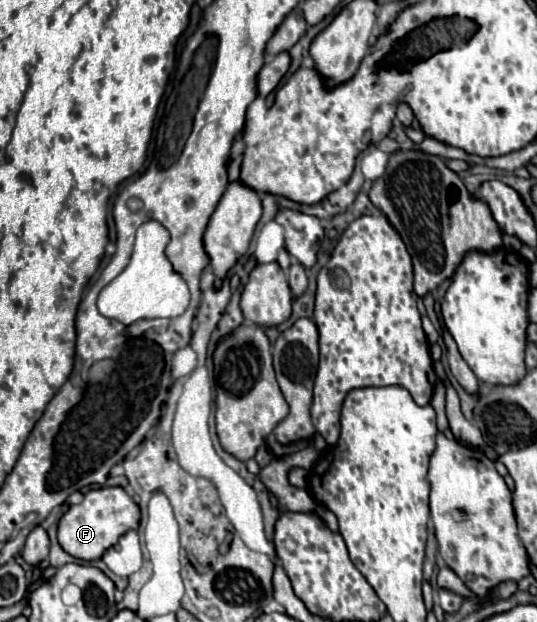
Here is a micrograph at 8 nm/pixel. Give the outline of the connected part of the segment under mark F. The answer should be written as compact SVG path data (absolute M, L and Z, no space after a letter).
M120 486L98 488L90 490L80 504L70 506L68 512L60 518L58 542L70 556L90 562L102 558L102 554L110 546L114 546L114 542L118 542L118 538L126 534L126 530L138 528L138 522L140 522L140 508L124 488Z

